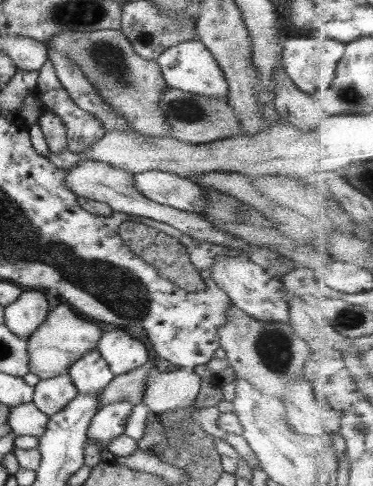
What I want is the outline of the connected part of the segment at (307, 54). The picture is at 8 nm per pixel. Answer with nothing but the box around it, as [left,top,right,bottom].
[281,34,348,95]

